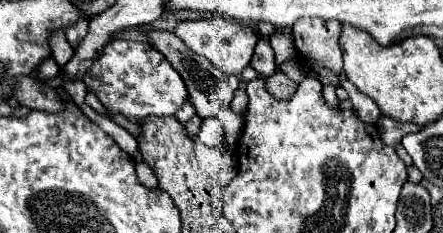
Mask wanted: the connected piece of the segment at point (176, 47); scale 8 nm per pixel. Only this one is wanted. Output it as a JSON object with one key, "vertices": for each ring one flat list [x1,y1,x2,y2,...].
{"vertices":[[139,26,139,28,149,38,149,44,153,48,157,48,157,52,161,52,165,56,165,60,169,60,169,64,179,72,179,76,183,78,183,82,187,86,189,100,195,106,197,114,202,118,217,118,224,126,228,145,231,148,235,148,242,134,244,123,243,117,229,108,229,102,233,100,233,94,239,88,241,80,237,76,229,76,229,74,221,72,219,68,213,68,211,60,205,60,205,56,199,56,193,50,189,50,185,46,185,42,181,38,177,38,173,32,167,32,167,30,147,30,143,26]]}

